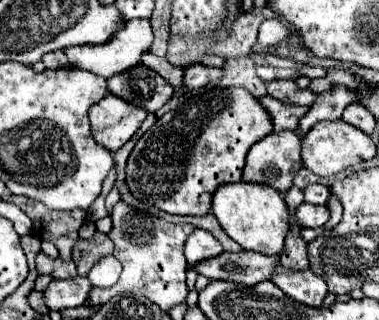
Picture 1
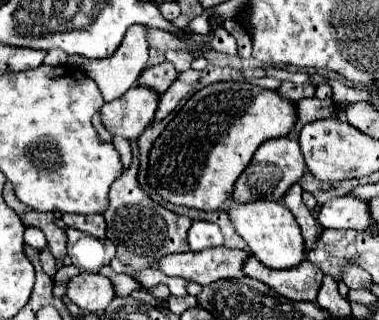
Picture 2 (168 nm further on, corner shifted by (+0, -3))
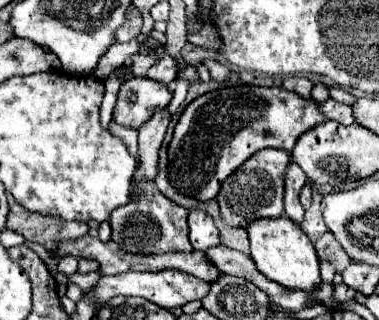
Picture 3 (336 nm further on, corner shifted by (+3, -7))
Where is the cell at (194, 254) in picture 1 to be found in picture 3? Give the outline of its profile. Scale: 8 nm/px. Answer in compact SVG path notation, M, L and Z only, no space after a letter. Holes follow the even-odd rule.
M190 210L188 226L190 226L190 242L192 242L194 250L206 250L206 248L220 244L218 228L206 212Z

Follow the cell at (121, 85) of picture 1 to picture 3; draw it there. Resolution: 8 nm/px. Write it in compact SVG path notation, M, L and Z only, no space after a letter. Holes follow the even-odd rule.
M162 56L162 58L148 70L148 78L156 80L156 82L160 82L160 84L166 84L166 86L168 86L170 82L174 82L176 74L178 74L178 66L176 66L176 62L174 62L170 56Z

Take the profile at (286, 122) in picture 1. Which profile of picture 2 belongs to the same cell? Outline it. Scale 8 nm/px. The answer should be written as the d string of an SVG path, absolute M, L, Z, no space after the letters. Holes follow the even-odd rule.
M305 98L297 102L297 112L299 112L299 124L295 128L295 132L299 132L305 124L313 122L313 120L321 120L321 118L331 118L337 114L335 102L331 98L327 100L319 100L319 98Z

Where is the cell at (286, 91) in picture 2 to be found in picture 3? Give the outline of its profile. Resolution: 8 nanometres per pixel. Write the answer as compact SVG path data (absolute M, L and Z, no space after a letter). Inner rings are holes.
M294 78L294 82L292 82L294 86L290 88L292 92L296 92L298 96L304 96L304 98L310 98L310 90L312 90L312 82L310 80L306 80L306 78Z

